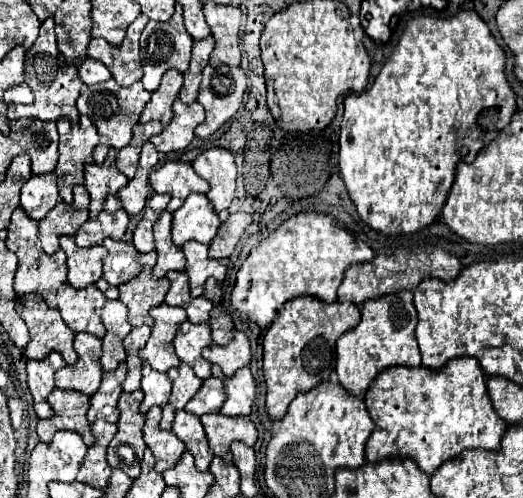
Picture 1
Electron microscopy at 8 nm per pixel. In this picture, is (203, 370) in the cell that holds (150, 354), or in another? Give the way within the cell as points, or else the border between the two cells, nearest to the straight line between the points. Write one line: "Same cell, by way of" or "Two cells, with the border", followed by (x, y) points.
Two cells, with the border (181, 362), (180, 358), (176, 355), (174, 341), (178, 332), (178, 327), (182, 323), (185, 323), (187, 320)

